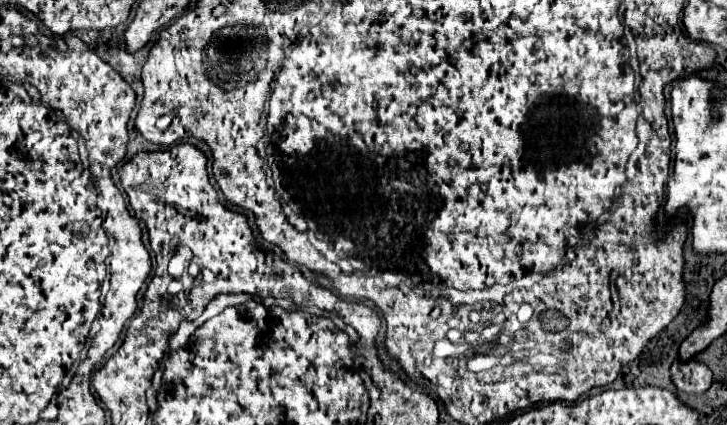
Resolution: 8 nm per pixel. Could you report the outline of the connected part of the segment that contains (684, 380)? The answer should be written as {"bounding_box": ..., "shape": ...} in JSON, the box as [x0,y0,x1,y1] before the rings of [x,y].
{"bounding_box":[671,361,711,395],"shape":[[[675,361],[671,365],[671,381],[675,383],[675,387],[679,391],[685,393],[693,393],[693,395],[701,395],[711,387],[711,371],[699,363],[699,361]]]}

